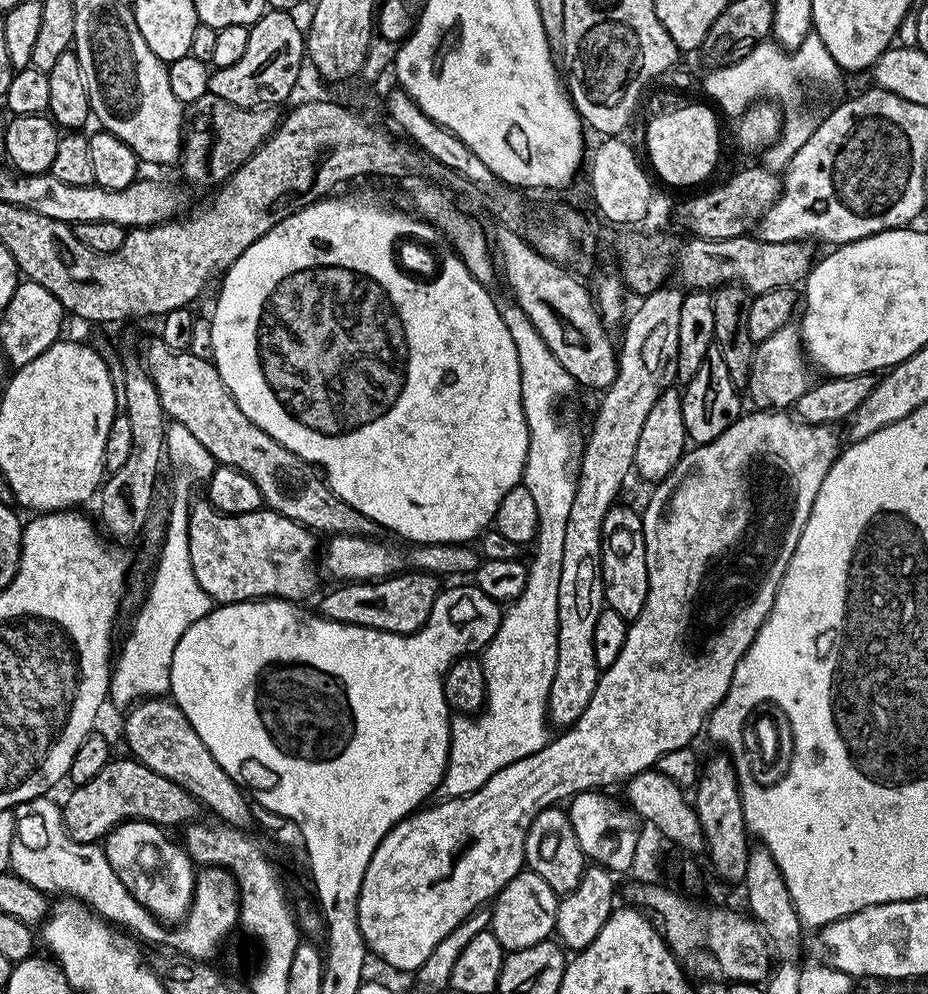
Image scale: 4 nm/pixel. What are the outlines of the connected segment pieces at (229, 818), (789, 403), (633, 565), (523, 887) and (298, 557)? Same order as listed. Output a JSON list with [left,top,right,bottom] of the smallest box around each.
[[124,698,253,829],[746,327,814,410],[602,506,648,622],[491,870,558,953],[190,498,318,605]]

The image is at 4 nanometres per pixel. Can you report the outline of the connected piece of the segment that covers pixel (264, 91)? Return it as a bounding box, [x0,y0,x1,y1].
[208,11,306,108]

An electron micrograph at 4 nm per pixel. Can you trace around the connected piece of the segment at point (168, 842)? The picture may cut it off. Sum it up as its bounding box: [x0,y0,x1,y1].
[102,820,198,922]

